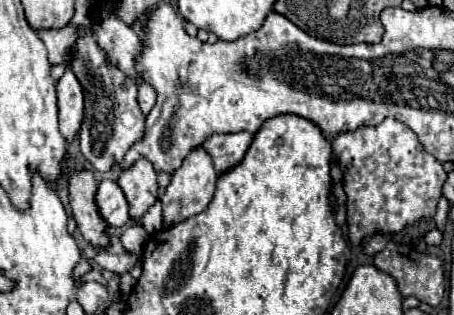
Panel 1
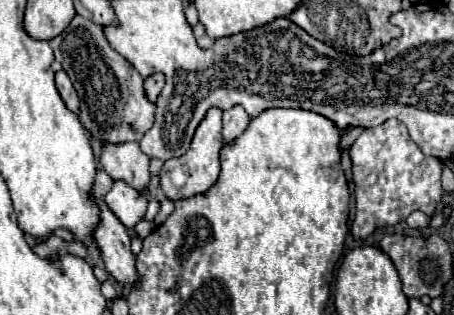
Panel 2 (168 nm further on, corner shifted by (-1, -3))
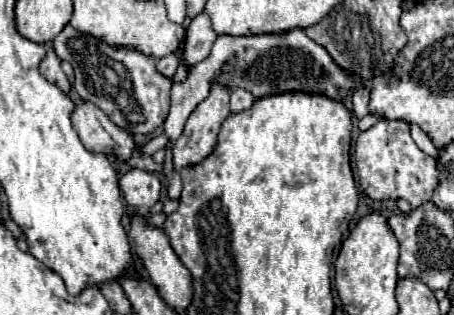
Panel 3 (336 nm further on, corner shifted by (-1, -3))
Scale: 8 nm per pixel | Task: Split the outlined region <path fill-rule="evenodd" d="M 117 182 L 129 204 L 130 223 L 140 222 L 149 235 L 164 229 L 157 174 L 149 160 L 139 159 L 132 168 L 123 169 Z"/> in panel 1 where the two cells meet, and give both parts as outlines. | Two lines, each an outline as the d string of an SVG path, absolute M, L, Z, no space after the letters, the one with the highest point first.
M139 159L134 163L132 168L123 169L117 179L118 185L121 187L129 204L130 223L139 222L146 211L156 203L159 199L160 190L158 186L158 179L155 169L152 168L151 163L147 159Z
M159 199L156 200L156 203L154 203L154 205L152 205L152 207L146 211L144 217L142 217L142 219L139 221L149 235L164 229L162 204L160 203Z

